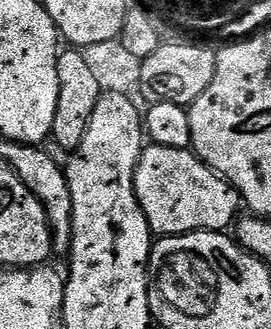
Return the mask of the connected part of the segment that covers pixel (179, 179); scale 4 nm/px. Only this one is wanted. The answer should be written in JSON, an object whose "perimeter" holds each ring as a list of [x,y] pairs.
{"perimeter":[[[149,143],[134,174],[134,190],[138,198],[138,206],[142,206],[142,214],[146,214],[146,222],[150,226],[153,237],[184,236],[188,232],[224,232],[237,219],[236,211],[242,208],[240,193],[215,170],[203,164],[191,150],[170,150],[170,146],[158,146]]]}

